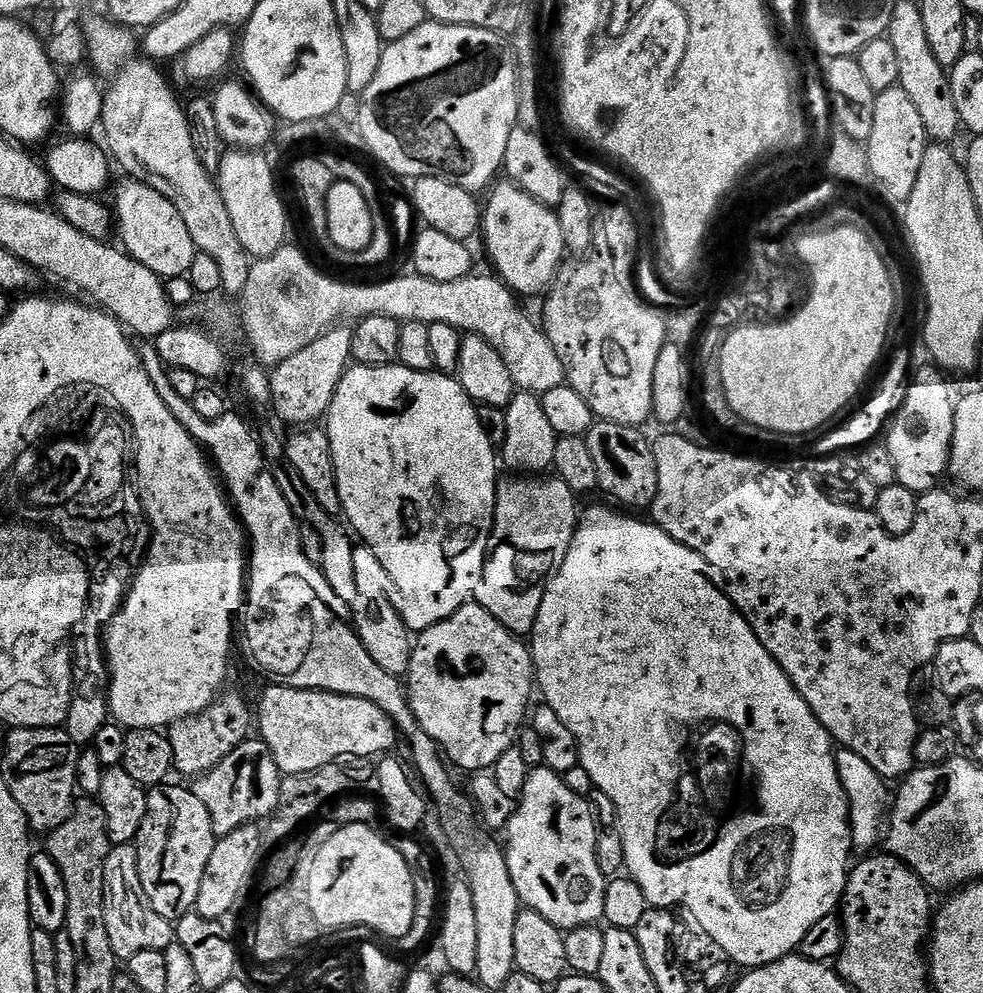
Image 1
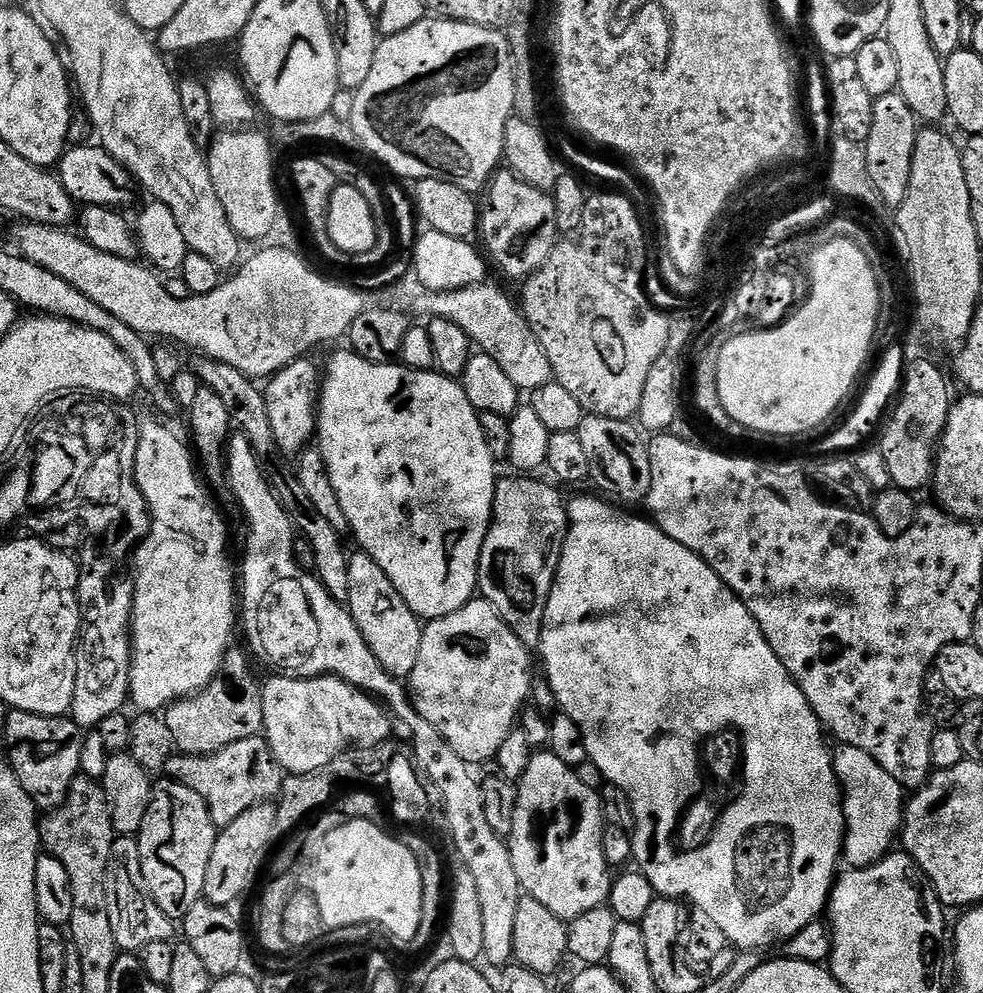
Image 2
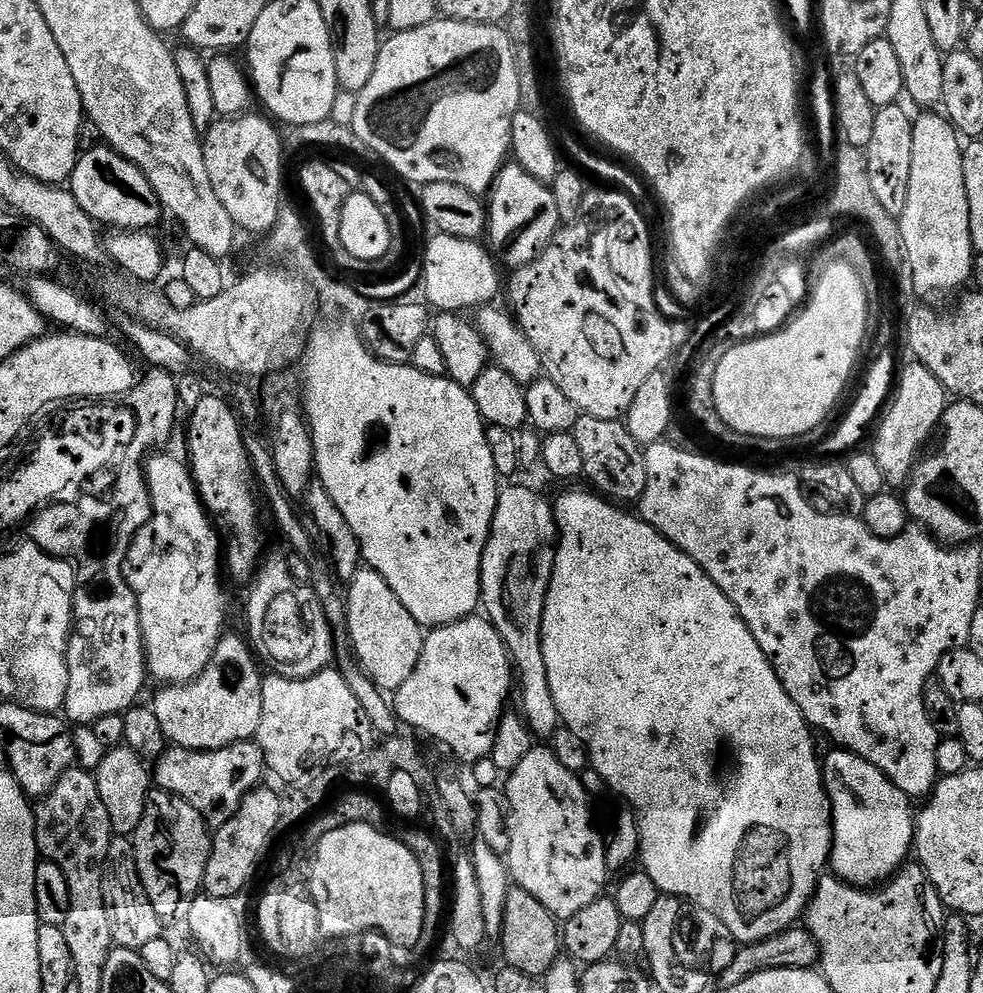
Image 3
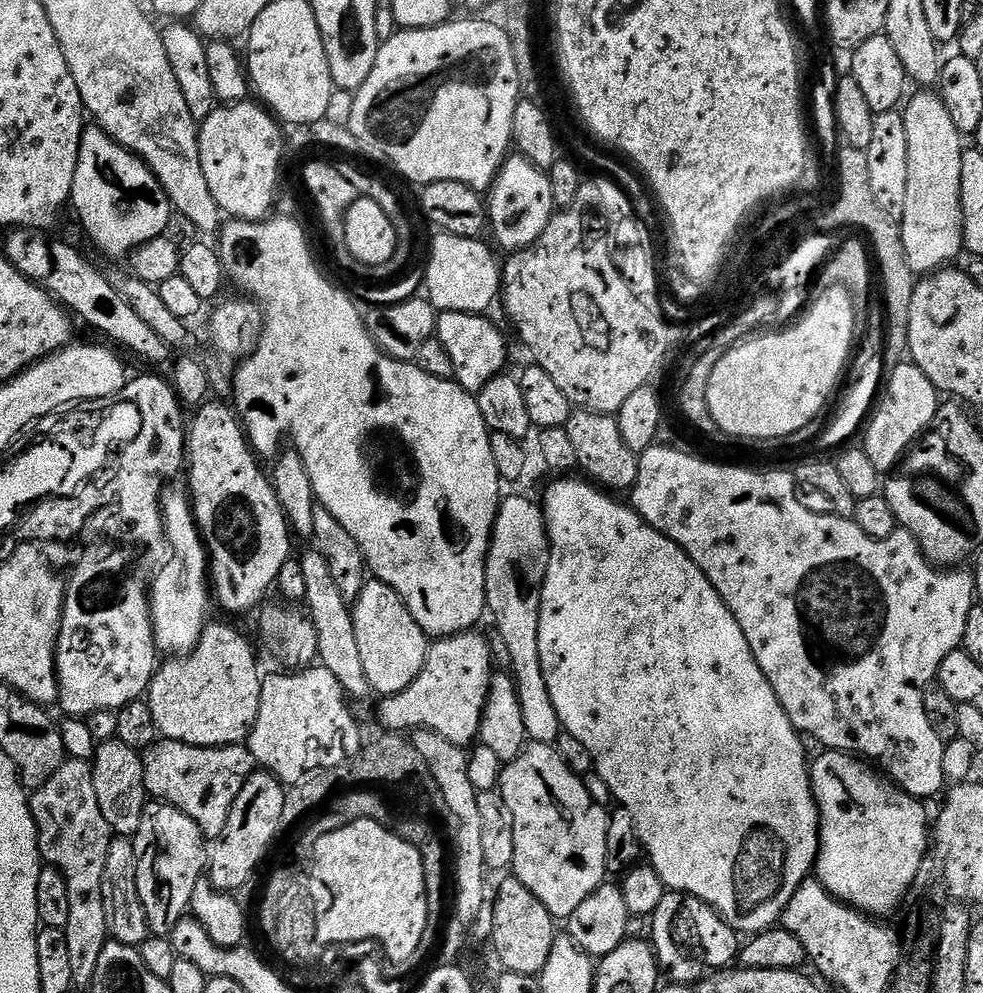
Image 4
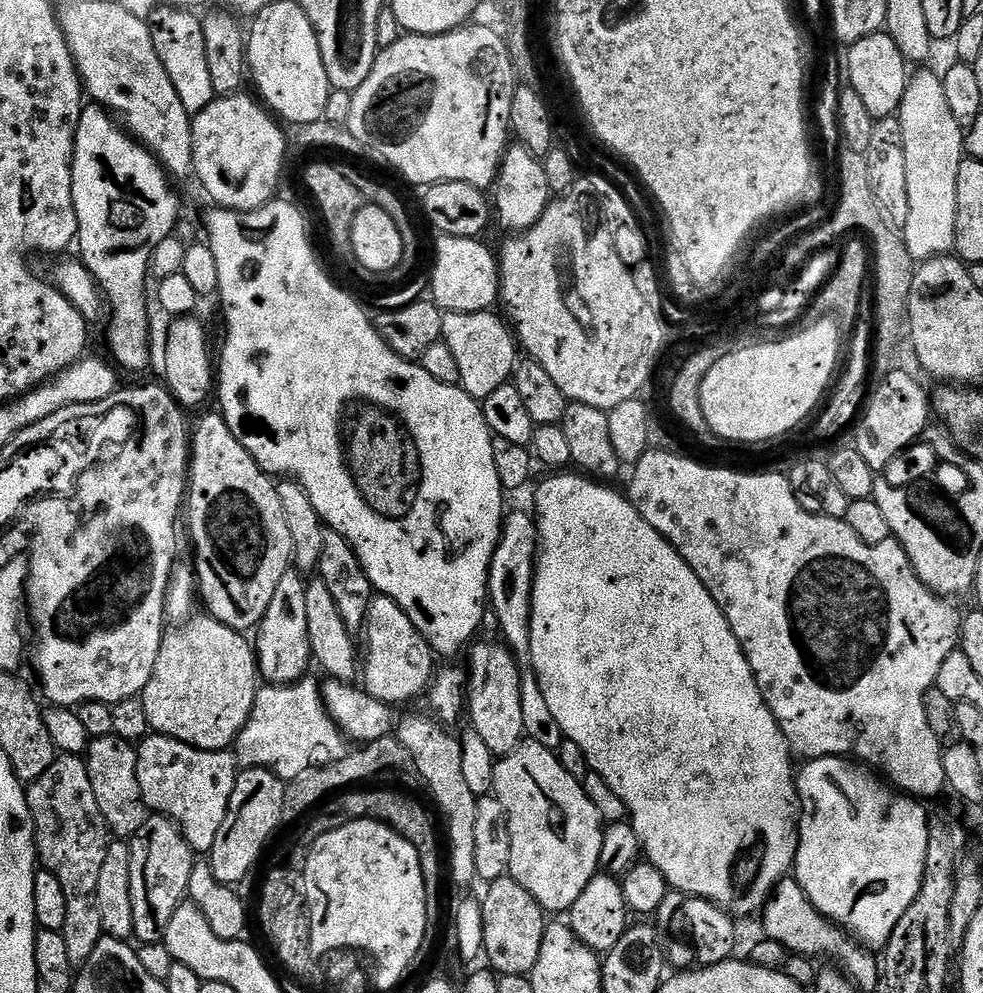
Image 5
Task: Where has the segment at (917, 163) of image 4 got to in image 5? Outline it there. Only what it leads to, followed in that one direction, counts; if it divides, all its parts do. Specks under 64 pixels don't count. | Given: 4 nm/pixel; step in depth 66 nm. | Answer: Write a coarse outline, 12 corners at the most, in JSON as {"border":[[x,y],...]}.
{"border":[[911,73],[899,110],[916,262],[956,246],[966,159],[937,73]]}

